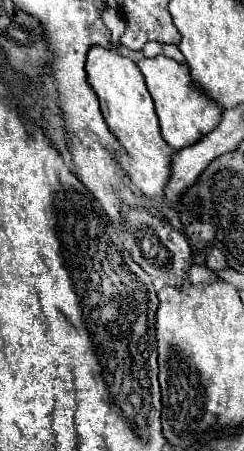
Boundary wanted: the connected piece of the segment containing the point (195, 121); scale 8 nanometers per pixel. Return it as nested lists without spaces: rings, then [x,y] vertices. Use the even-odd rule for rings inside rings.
[[[158,55],[154,59],[146,57],[146,59],[138,61],[138,67],[146,79],[148,91],[156,105],[160,133],[172,149],[178,151],[188,145],[194,145],[194,141],[200,141],[206,133],[210,133],[220,123],[222,107],[218,103],[214,103],[210,97],[206,97],[204,91],[198,91],[198,87],[190,79],[188,65],[182,65],[182,63],[176,63],[174,59]]]

